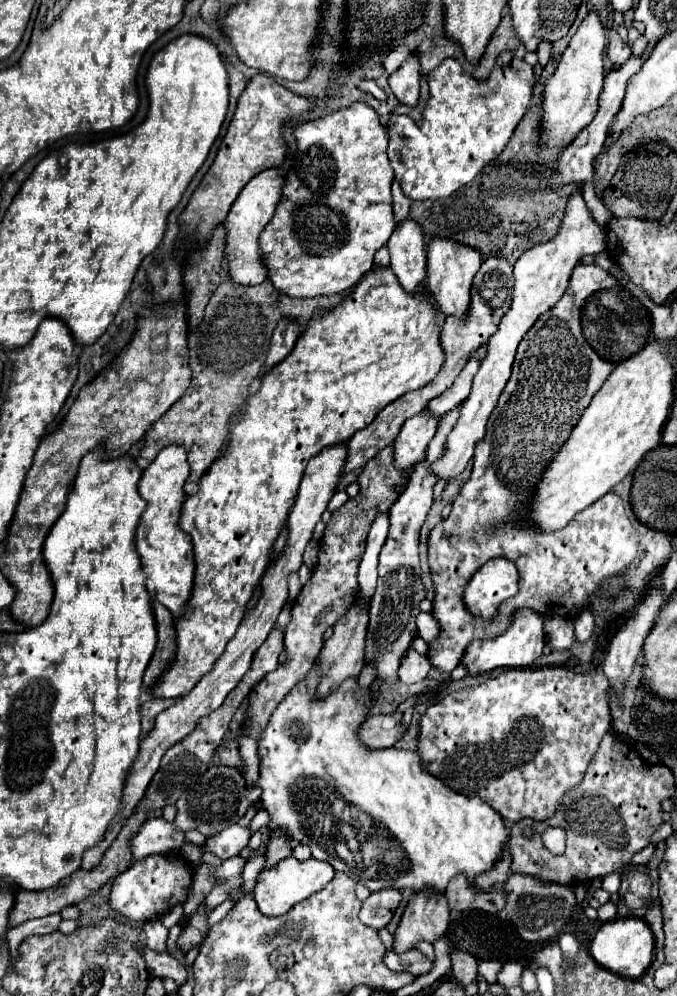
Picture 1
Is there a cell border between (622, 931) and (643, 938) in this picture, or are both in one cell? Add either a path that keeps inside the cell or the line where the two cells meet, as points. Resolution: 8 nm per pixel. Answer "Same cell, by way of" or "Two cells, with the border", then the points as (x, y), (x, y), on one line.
Same cell, by way of (632, 936)

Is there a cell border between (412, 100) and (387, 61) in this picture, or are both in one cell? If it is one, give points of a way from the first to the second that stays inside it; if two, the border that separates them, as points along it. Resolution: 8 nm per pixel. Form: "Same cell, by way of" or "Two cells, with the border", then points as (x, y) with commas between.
Two cells, with the border (390, 75), (396, 72), (402, 65), (402, 62), (413, 52)

